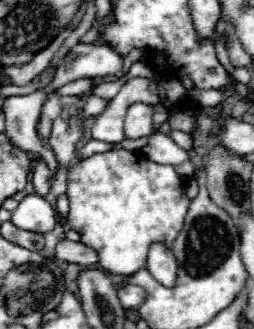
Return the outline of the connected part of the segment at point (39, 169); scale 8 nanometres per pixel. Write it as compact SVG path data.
M37 158L31 164L31 178L33 178L31 182L35 186L35 192L41 196L47 196L51 182L53 182L53 176L51 176L51 170L47 168L47 162L43 158Z

